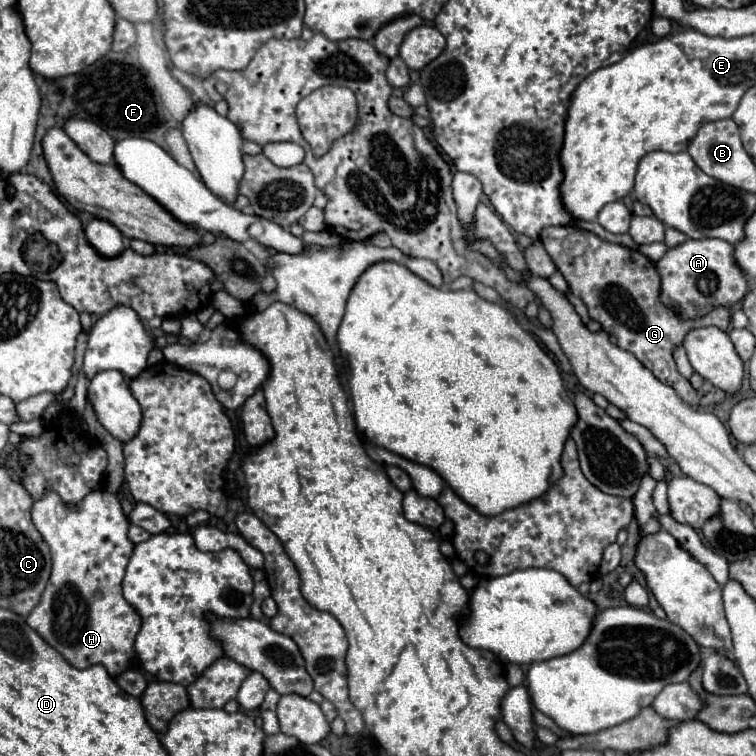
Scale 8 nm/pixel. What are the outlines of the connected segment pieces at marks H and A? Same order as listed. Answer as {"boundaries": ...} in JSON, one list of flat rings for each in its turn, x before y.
{"boundaries":[[[95,490,85,496,77,510,71,510,63,504,63,500,55,492,47,492,45,498,33,502,33,524,41,532,43,540,51,548,53,570,47,582,47,588,41,596,41,602,27,616,27,624,49,644,53,646,71,666,87,668,93,664,101,664,107,668,111,678,117,678,121,672,133,668,137,660,137,652,133,648,135,638,141,630,141,618,135,608,123,598,121,580,127,568,127,562,133,554,135,544,127,538,129,520,123,514,121,502,115,494]],[[685,240,669,248,655,266,661,276,661,302,671,310,685,308,685,318,701,318,713,308,737,304,747,292,747,280,735,264,733,246,725,240]]]}

